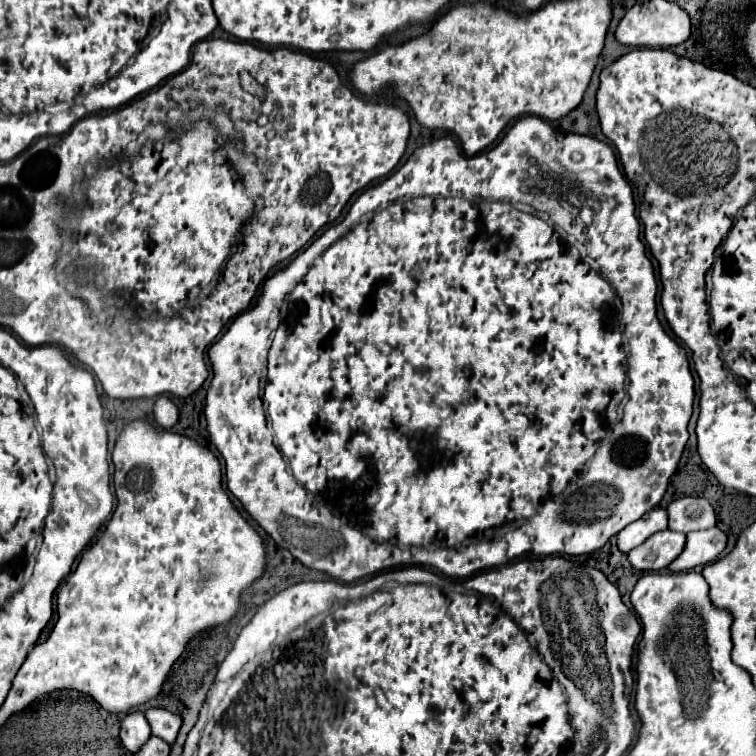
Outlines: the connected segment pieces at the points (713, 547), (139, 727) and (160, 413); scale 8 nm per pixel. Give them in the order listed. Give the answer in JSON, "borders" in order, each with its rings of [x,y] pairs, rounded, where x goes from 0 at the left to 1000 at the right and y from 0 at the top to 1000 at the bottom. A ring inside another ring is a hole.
{"borders":[[[[947,696],[937,701],[910,704],[902,733],[884,749],[884,754],[902,757],[921,749],[934,749],[944,743],[955,733],[958,725],[960,725],[960,706],[950,701]]],[[[185,939],[169,942],[159,955],[159,979],[167,992],[180,995],[198,974],[198,960]]],[[[212,524],[206,529],[206,534],[204,534],[204,556],[206,556],[206,561],[214,569],[225,569],[235,558],[235,540],[233,540],[233,534],[225,526]]]]}

